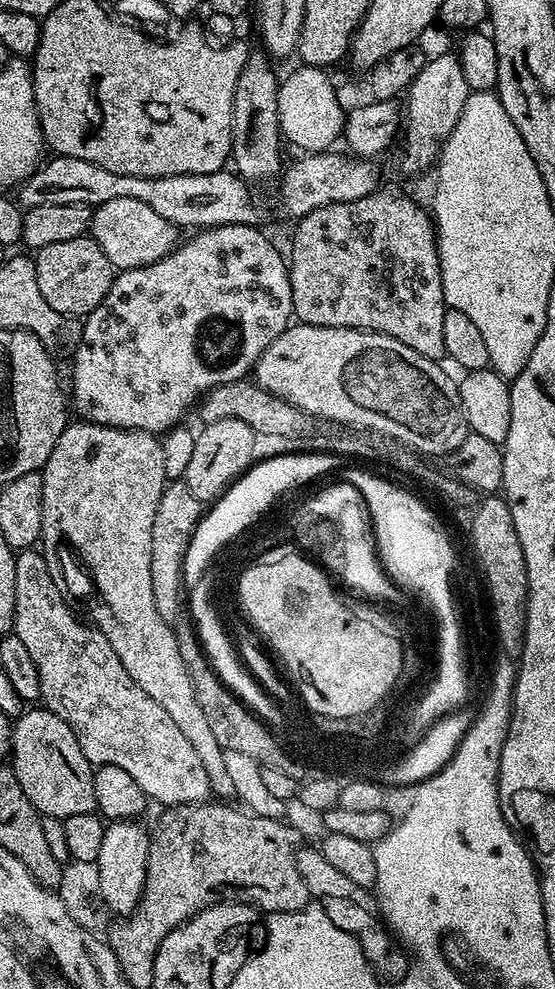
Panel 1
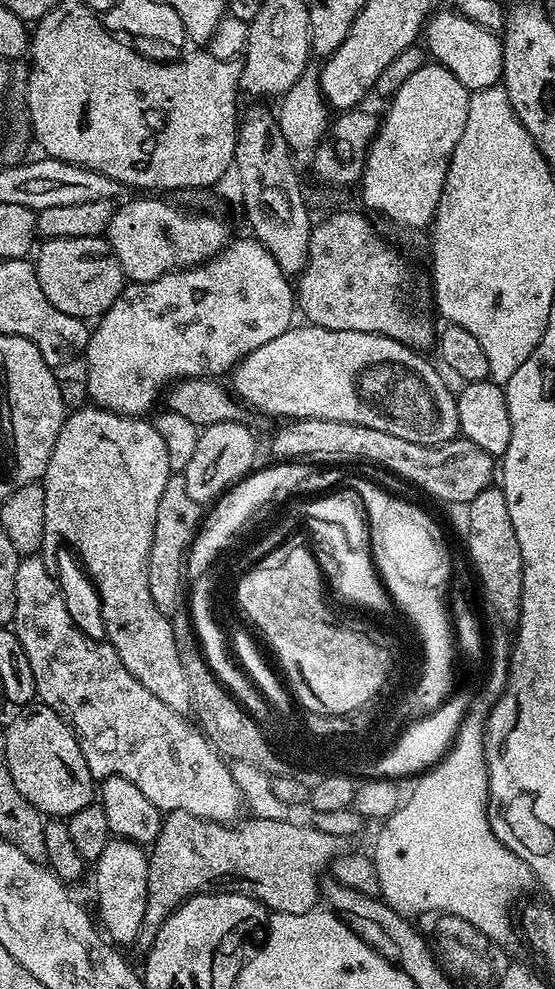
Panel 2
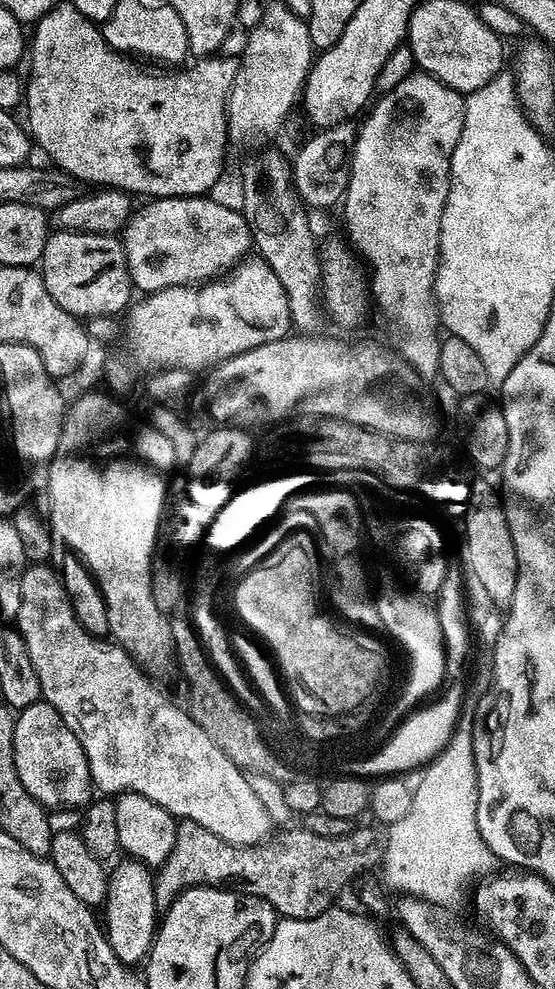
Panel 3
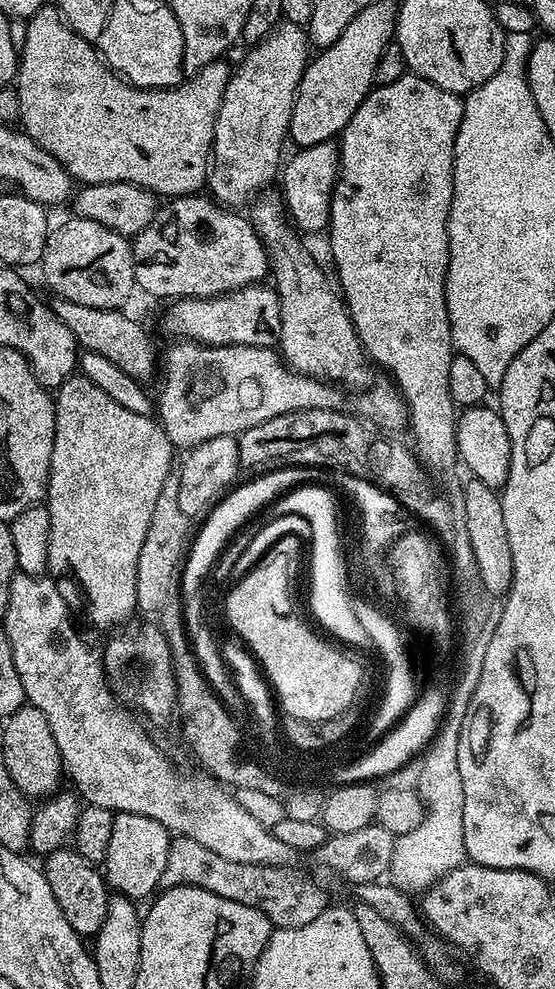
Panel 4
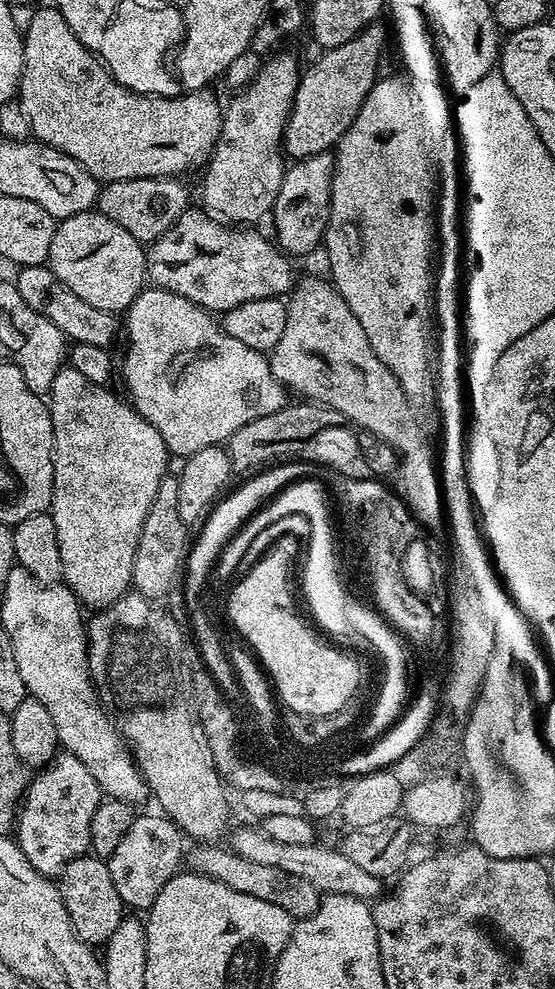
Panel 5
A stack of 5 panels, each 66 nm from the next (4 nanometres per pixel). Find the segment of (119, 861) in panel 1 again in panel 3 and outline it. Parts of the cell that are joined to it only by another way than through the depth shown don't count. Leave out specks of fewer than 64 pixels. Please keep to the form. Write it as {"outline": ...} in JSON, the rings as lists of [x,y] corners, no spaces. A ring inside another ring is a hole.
{"outline":[[[124,858],[121,861],[121,864],[113,872],[111,869],[106,876],[108,889],[102,905],[104,911],[102,929],[113,954],[124,965],[136,966],[136,963],[139,965],[147,957],[148,949],[152,946],[152,938],[156,935],[158,923],[156,890],[153,877],[145,865],[131,858]]]}

